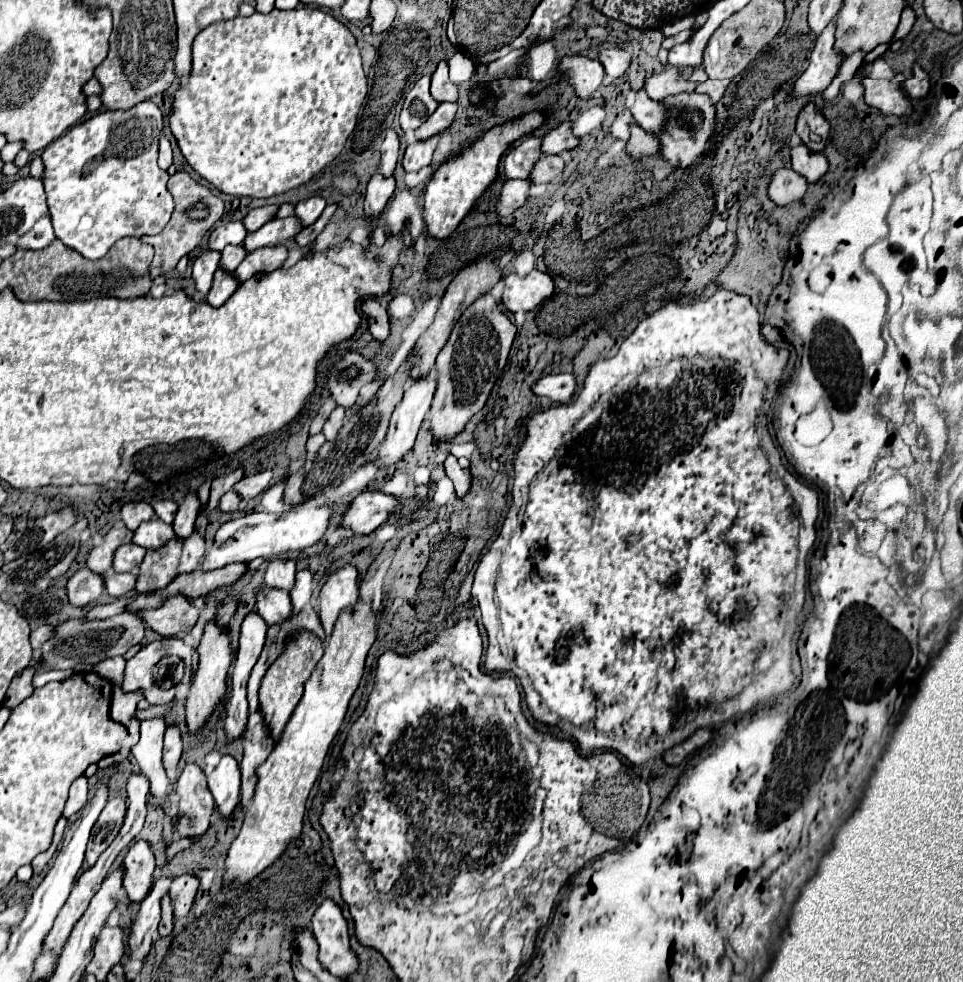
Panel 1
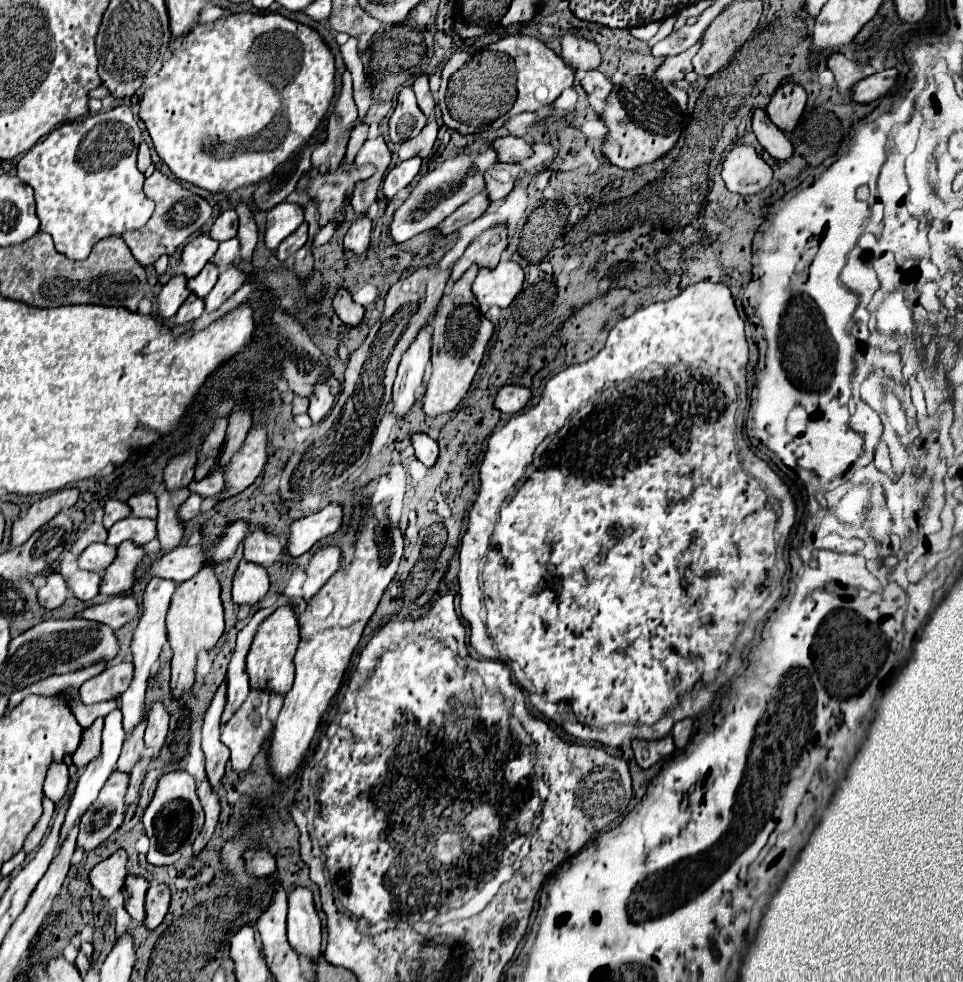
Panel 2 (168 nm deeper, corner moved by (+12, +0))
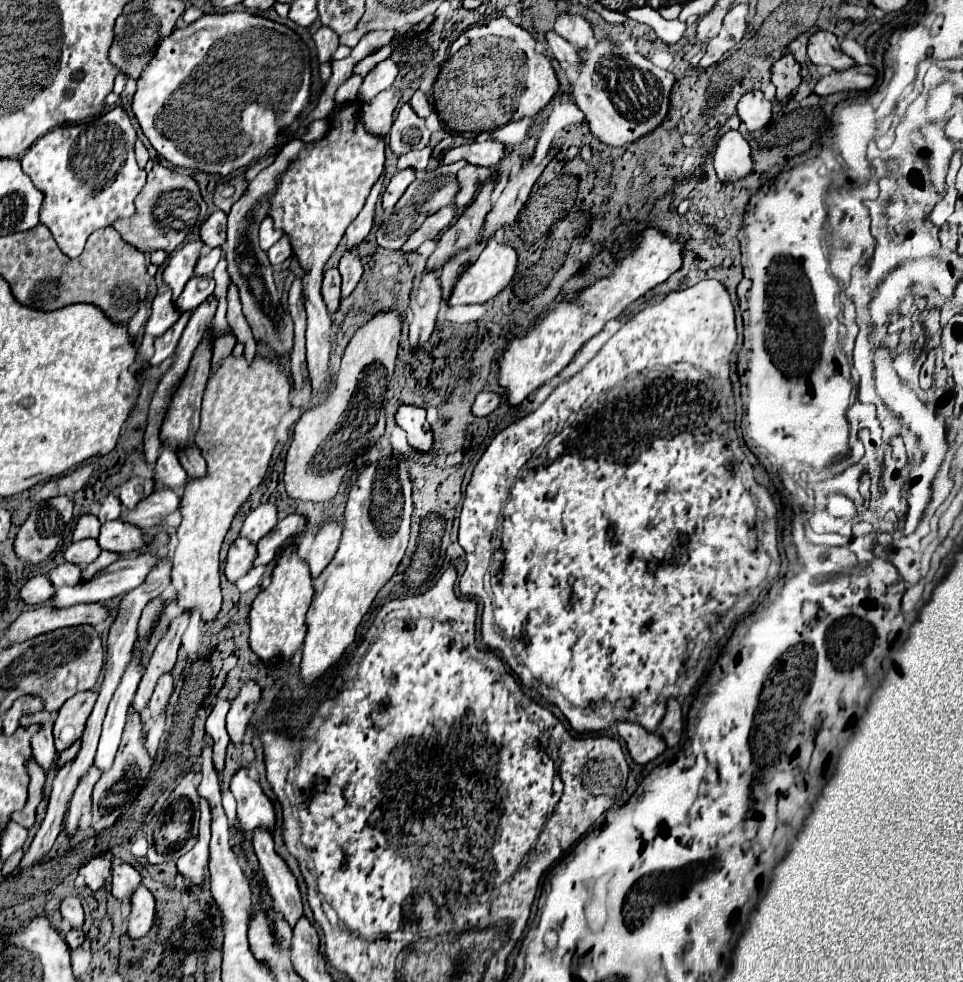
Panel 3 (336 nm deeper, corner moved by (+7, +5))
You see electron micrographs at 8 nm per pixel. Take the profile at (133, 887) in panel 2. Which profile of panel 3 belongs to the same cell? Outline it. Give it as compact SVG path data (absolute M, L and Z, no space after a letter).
M114 863L112 865L112 895L120 901L128 901L132 891L140 885L142 877L130 863Z

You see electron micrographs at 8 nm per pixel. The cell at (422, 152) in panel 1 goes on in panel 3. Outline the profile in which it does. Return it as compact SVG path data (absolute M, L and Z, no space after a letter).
M404 169L404 171L396 173L396 175L392 177L392 181L388 183L384 195L382 195L382 207L384 207L384 209L394 207L394 205L398 203L398 199L404 195L404 191L408 189L408 185L414 181L414 177L416 177L416 175L414 175L412 169Z

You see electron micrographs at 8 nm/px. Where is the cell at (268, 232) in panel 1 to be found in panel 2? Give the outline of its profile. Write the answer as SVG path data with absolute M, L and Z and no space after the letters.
M233 238L233 240L225 240L219 244L219 250L215 254L215 264L217 266L227 266L229 262L235 262L239 258L241 252L241 240Z

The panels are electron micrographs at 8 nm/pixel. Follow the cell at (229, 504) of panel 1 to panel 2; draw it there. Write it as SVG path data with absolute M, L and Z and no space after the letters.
M191 494L191 496L187 498L187 502L181 506L179 518L185 520L185 522L187 522L187 520L193 520L195 516L201 514L201 504L203 504L203 498L197 496L197 494Z

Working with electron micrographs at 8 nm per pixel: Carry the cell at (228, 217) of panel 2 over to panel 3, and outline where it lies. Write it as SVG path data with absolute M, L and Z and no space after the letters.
M214 211L200 227L200 241L208 247L220 247L226 241L226 215Z

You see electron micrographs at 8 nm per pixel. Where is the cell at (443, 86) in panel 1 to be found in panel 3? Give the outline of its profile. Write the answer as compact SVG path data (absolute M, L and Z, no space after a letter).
M416 91L410 99L410 107L414 109L414 113L418 113L418 117L426 119L430 115L430 105L428 105L428 99L426 99L426 93L424 91Z

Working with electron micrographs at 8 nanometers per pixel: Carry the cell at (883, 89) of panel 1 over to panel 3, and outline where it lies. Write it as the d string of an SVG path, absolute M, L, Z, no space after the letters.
M816 31L810 35L808 59L814 65L830 65L836 71L844 71L854 65L854 61L840 51L838 39L830 31Z

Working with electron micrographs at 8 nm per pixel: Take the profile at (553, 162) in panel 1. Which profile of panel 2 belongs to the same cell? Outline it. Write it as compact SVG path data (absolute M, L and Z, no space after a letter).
M497 164L495 168L489 168L485 172L487 180L487 194L493 202L503 200L515 186L517 180L525 176L525 170L521 164Z

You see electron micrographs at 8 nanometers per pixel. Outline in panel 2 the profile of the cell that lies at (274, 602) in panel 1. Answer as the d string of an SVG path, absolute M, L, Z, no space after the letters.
M241 560L233 578L233 602L239 606L253 606L267 594L267 590L267 570L247 560Z

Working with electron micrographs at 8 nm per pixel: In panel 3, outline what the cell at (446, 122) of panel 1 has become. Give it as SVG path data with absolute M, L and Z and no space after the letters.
M424 147L420 151L410 151L400 155L398 159L398 171L402 169L414 169L414 171L424 171L430 159L430 147Z

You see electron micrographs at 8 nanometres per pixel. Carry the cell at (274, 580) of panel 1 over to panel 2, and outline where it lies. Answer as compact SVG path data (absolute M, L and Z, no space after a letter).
M255 530L245 538L245 560L251 560L253 564L259 564L263 568L273 566L283 552L283 546L277 536L269 536L263 530Z

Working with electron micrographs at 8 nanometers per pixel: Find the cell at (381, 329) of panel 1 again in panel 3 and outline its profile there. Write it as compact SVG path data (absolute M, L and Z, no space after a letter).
M338 269L324 271L322 299L328 307L328 311L338 311L338 305L340 305L340 273L338 273Z

